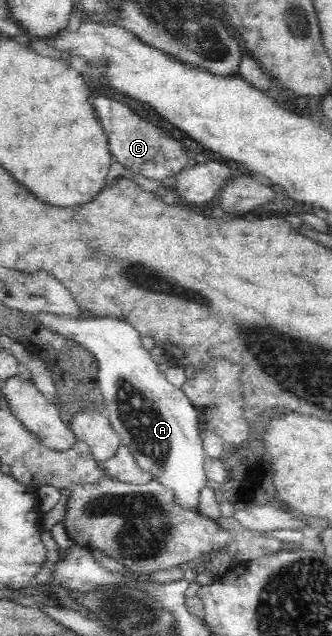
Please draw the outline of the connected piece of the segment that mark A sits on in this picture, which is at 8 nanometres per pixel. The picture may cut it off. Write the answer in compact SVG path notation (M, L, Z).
M28 313L31 318L46 328L58 334L78 341L90 351L98 361L98 384L104 399L105 412L110 418L112 428L120 435L122 444L126 445L135 456L139 467L150 473L152 477L169 488L175 496L176 502L184 509L199 509L199 493L207 485L206 471L204 470L204 445L202 442L201 427L199 427L199 413L202 412L191 403L187 394L171 384L159 371L158 363L153 359L150 351L141 344L142 335L126 321L113 317L99 315L85 315L71 317L70 315L55 315L54 313Z

